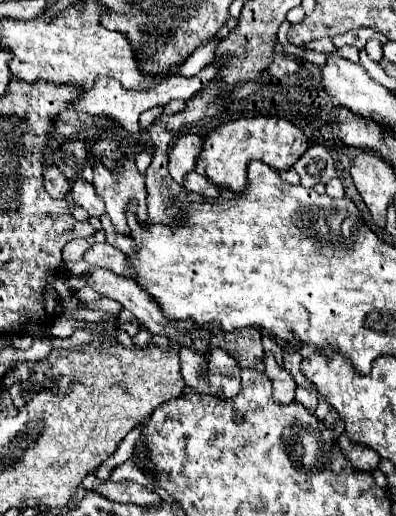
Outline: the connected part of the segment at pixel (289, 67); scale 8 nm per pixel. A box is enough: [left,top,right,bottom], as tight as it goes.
[268,54,298,78]

